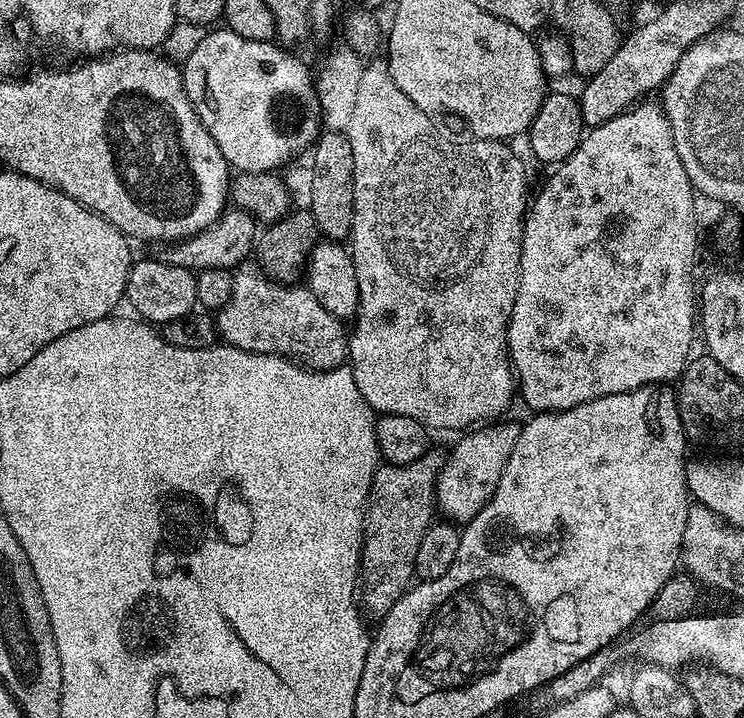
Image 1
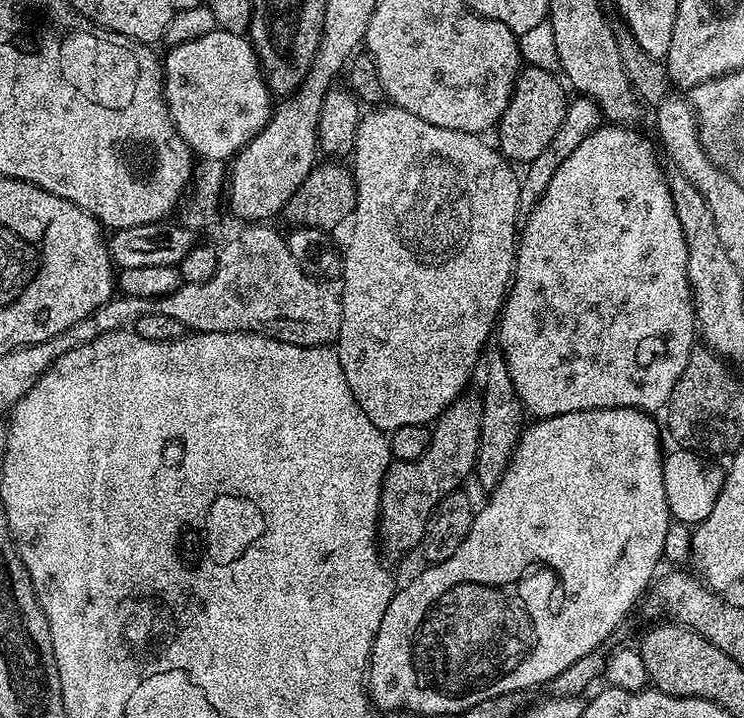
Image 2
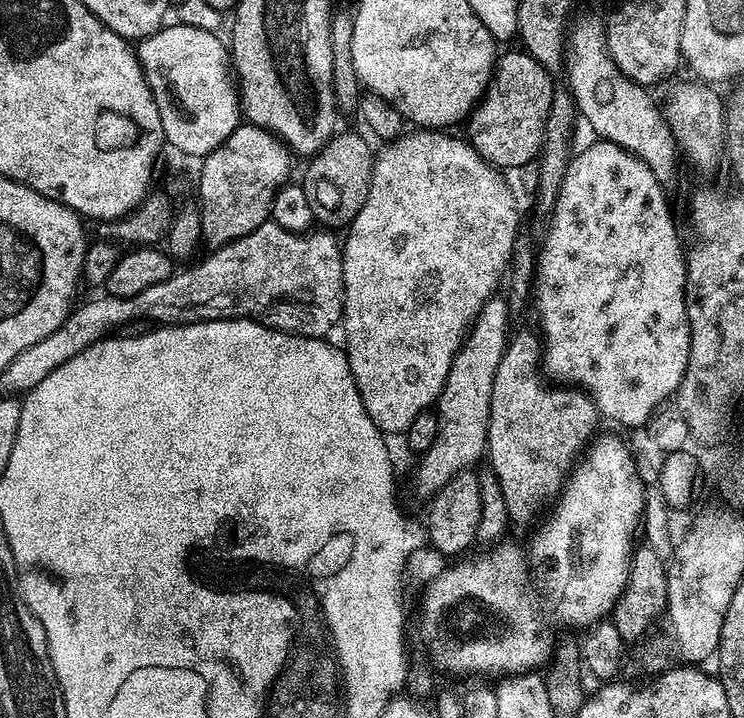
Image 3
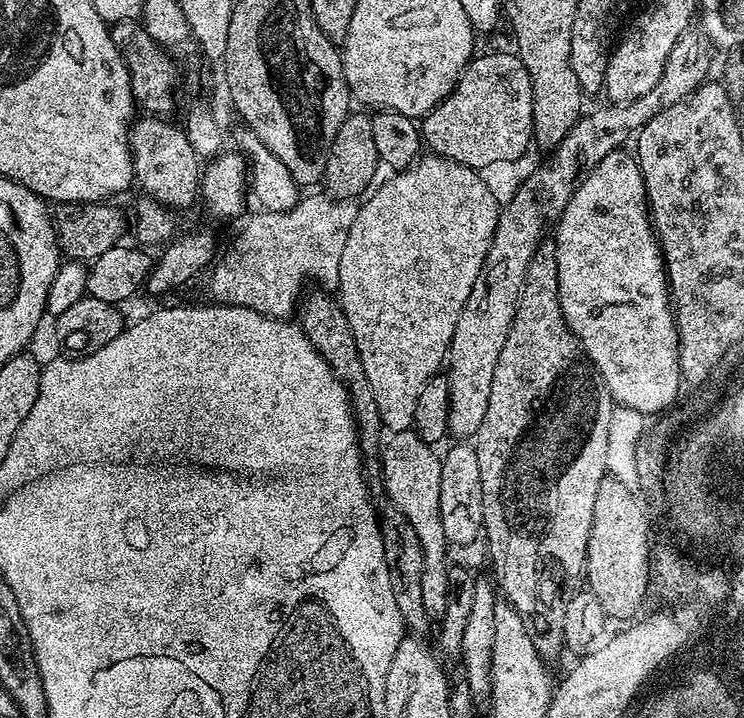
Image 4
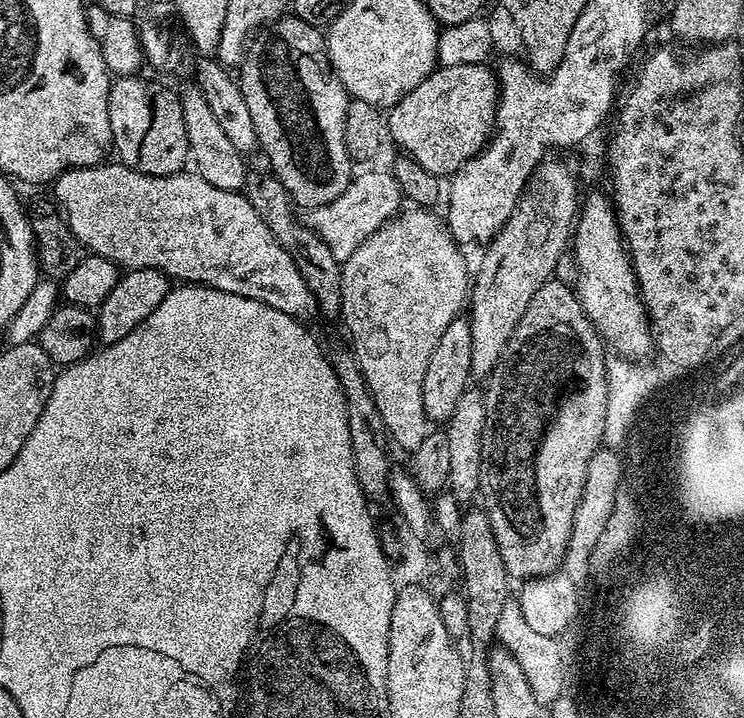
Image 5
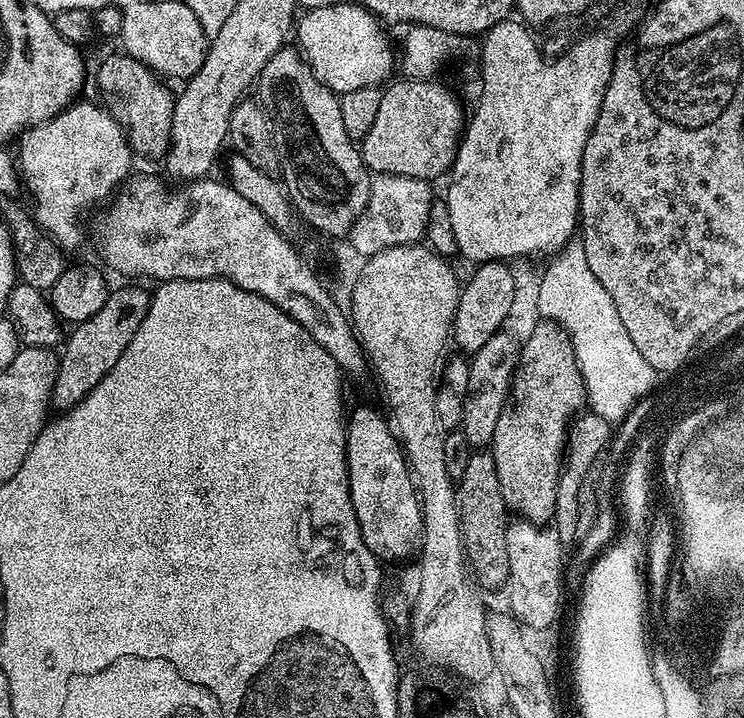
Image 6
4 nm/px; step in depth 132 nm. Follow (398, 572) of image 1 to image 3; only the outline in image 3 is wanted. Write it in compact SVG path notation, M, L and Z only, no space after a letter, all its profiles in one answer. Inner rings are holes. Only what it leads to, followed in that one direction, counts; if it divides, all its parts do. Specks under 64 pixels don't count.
M503 298L486 302L476 321L469 328L467 337L452 359L452 369L442 386L434 405L438 422L438 438L434 446L419 457L420 465L412 476L412 492L416 496L431 498L450 478L473 467L476 459L485 455L488 447L488 419L490 418L490 394L494 390L494 374L502 354L508 347L510 315Z

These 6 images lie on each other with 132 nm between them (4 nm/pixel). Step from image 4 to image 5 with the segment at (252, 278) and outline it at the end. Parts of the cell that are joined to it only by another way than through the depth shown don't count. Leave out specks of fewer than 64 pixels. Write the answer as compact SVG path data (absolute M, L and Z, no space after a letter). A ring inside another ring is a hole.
M391 171L364 172L361 176L360 173L353 175L346 190L342 194L338 194L338 198L334 198L334 202L326 202L326 206L307 209L306 223L309 228L316 231L318 238L322 238L322 242L326 242L326 246L330 246L330 254L334 254L336 260L343 262L350 258L350 254L354 254L354 250L358 250L358 246L362 246L362 242L366 242L366 238L370 238L370 234L374 234L382 225L387 224L393 216L397 215L401 208L400 187Z

